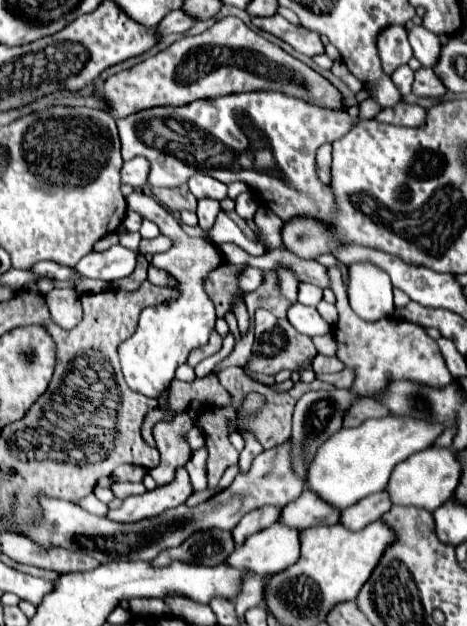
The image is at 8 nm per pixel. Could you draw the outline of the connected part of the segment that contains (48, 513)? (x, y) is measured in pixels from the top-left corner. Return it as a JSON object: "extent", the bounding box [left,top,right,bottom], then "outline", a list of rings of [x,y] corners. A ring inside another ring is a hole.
{"extent":[18,439,304,563],"outline":[[[288,439],[286,443],[262,451],[254,461],[252,467],[236,475],[236,479],[230,483],[228,489],[218,491],[204,503],[196,507],[188,507],[186,503],[180,507],[172,507],[152,519],[142,519],[136,523],[112,523],[108,517],[98,517],[82,507],[62,501],[62,499],[50,499],[50,497],[40,497],[42,505],[42,519],[38,525],[24,527],[18,531],[20,535],[30,537],[36,541],[40,547],[48,545],[60,545],[68,551],[80,551],[88,553],[90,557],[98,559],[100,563],[108,561],[122,561],[122,559],[132,559],[132,561],[152,561],[160,551],[178,547],[184,543],[190,535],[196,531],[208,531],[208,529],[222,529],[222,531],[232,531],[236,523],[250,511],[260,509],[264,505],[274,505],[274,507],[284,507],[292,501],[296,501],[304,491],[304,481],[292,467],[292,441]]]}

